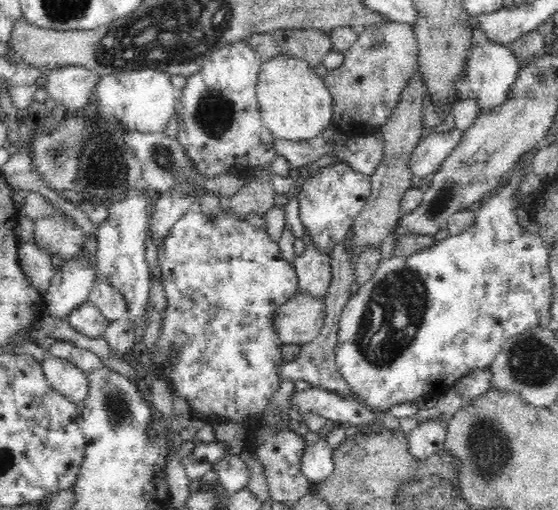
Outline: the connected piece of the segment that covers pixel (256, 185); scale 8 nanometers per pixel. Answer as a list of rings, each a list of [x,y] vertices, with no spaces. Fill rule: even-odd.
[[[247,177],[238,195],[233,195],[228,202],[227,211],[232,211],[240,218],[249,214],[264,216],[274,208],[274,197],[278,195],[270,183],[249,180]]]

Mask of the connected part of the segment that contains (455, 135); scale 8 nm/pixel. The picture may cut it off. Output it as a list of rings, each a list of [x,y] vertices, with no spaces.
[[[448,130],[442,134],[424,134],[422,141],[410,155],[409,169],[413,176],[423,179],[429,174],[436,173],[462,138],[463,134],[458,130]]]

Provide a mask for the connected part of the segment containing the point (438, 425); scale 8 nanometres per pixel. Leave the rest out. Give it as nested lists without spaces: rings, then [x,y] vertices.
[[[440,419],[419,421],[407,434],[408,452],[424,462],[428,457],[445,449],[448,423]]]

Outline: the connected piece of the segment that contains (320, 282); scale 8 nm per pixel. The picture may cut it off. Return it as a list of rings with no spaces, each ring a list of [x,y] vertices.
[[[314,244],[305,247],[304,252],[293,260],[296,277],[300,279],[299,292],[324,298],[332,282],[330,252],[319,251]]]

